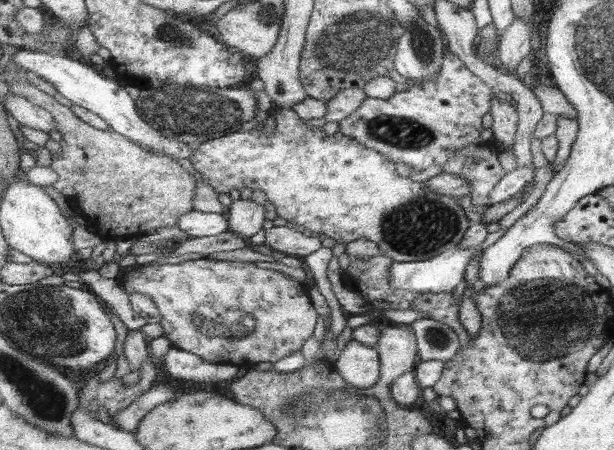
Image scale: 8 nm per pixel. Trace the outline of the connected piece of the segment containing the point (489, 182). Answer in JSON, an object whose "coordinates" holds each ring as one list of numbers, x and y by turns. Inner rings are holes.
{"coordinates":[[451,52,445,53,442,76,419,85,410,84,405,91,388,100,369,97,363,105,339,124,339,132,363,143,368,148,385,154,389,160,411,167,411,174,433,165,441,167,443,173,455,173,470,180,473,190,470,195,475,206,489,206,493,189,509,172,491,156,491,166,477,166,475,156,463,156,461,152,469,146,485,146,481,138,483,116,490,112,491,101,498,93,479,76,466,62]]}

